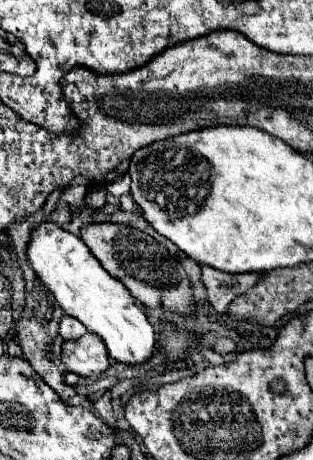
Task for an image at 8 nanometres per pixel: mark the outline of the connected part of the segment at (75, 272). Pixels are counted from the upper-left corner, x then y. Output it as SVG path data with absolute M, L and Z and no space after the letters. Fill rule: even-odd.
M43 222L31 230L25 256L41 284L55 296L63 312L77 318L89 332L101 336L111 358L133 366L143 364L153 354L155 330L145 312L135 304L129 290L103 270L99 260L89 252L79 236L53 222Z

